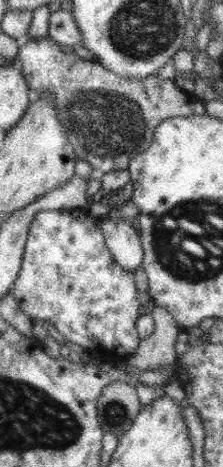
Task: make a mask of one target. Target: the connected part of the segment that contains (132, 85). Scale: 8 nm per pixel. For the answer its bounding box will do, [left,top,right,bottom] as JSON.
[18,37,206,175]

